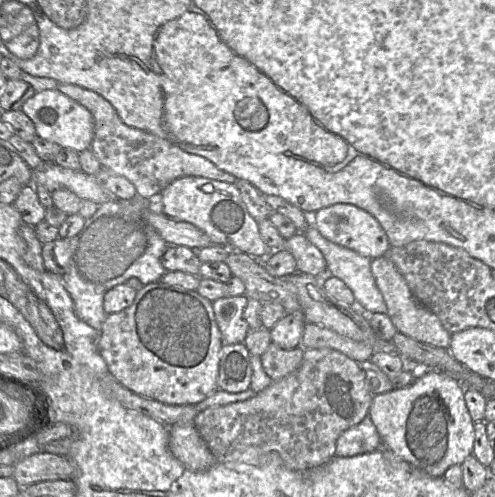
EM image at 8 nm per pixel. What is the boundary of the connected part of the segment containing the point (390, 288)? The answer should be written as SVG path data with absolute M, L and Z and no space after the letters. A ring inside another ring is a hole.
M388 256L371 259L371 272L386 303L387 315L398 332L416 341L449 349L451 334L444 328L439 318L414 297L405 279Z

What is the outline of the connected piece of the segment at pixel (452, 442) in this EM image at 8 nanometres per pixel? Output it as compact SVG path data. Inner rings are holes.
M420 369L418 378L411 386L402 389L392 390L387 393L374 396L368 415L377 429L377 432L381 439L381 446L384 449L392 452L396 457L409 463L413 468L434 478L442 477L451 466L462 464L467 457L472 455L475 438L474 421L472 420L471 415L467 409L464 392L464 387L454 377L439 370Z

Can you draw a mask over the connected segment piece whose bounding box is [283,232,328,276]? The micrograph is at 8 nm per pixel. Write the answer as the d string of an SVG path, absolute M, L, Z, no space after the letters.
M297 232L292 237L285 239L283 249L289 251L295 258L297 272L313 276L328 275L323 254L303 232Z

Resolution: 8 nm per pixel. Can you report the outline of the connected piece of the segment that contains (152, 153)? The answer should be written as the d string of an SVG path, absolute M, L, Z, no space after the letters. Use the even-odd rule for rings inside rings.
M59 83L56 89L90 111L94 120L90 149L102 168L125 177L134 185L137 198L155 200L168 184L187 176L236 183L236 177L222 171L206 158L185 152L163 138L126 125L113 106L99 94L73 84Z

